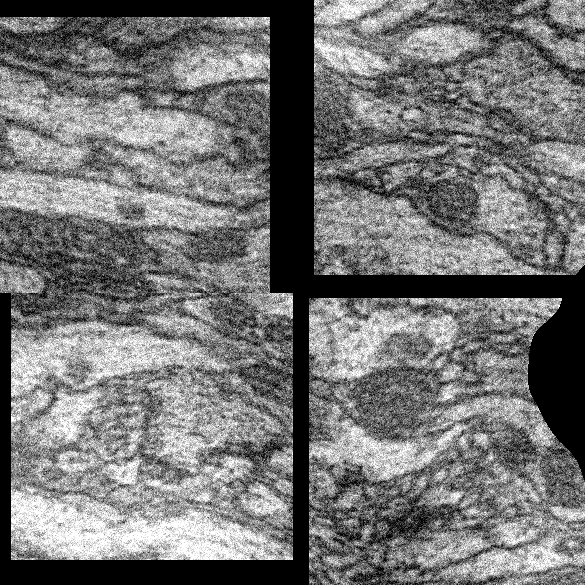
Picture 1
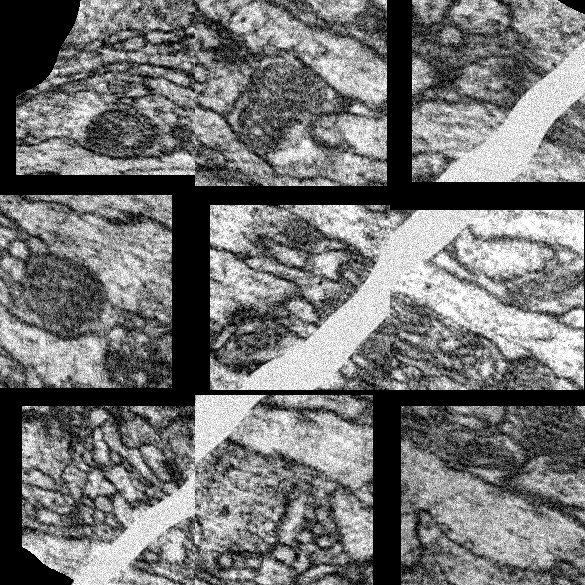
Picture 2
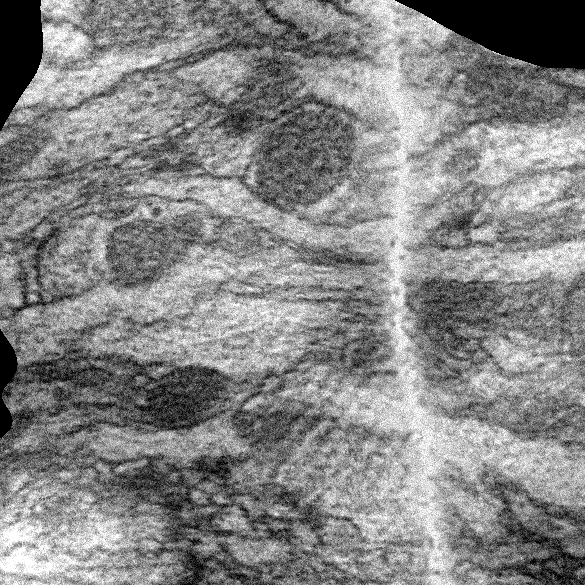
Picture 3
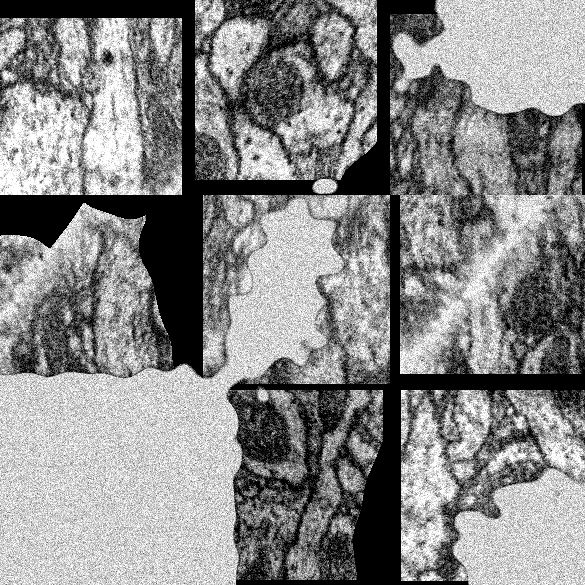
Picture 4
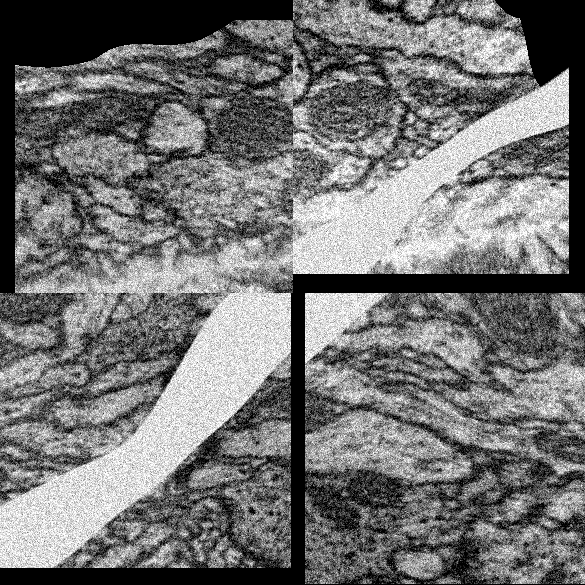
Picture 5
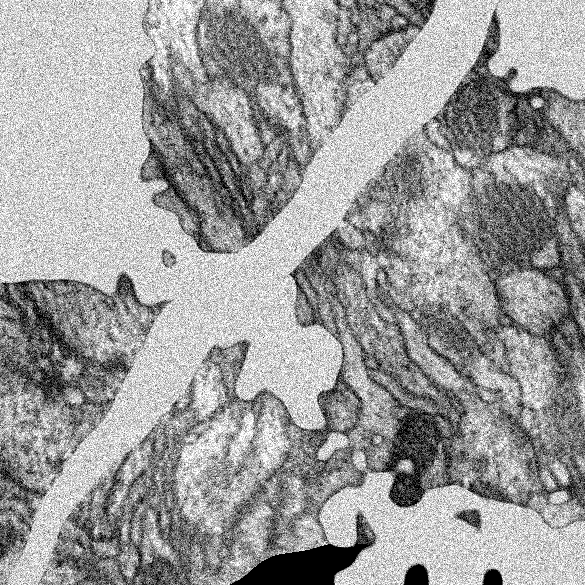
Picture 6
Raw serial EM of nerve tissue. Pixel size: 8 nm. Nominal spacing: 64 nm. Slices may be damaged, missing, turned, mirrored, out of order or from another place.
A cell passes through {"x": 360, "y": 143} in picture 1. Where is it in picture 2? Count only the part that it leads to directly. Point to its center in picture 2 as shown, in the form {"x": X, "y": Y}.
{"x": 274, "y": 120}

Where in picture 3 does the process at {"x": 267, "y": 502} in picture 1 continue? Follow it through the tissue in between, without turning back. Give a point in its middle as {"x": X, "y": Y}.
{"x": 252, "y": 553}

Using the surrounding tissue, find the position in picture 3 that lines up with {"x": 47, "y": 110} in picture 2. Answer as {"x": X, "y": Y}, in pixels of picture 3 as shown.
{"x": 64, "y": 250}

